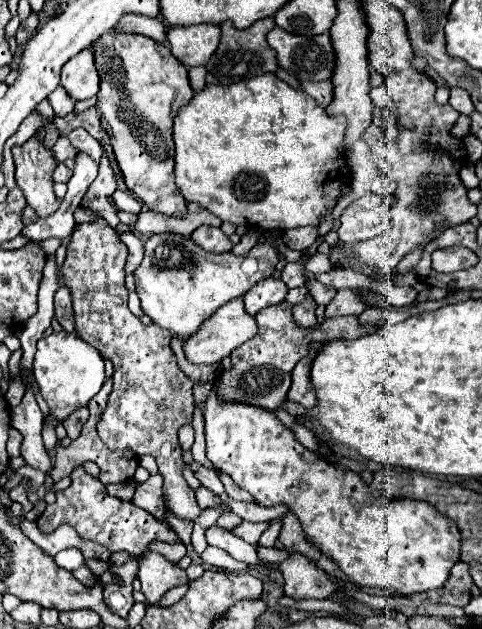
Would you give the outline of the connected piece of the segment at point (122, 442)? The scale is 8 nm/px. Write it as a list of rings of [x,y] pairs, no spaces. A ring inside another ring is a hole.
[[[100,217],[96,223],[76,225],[62,265],[64,285],[72,291],[76,333],[114,365],[114,387],[98,421],[98,435],[108,449],[132,449],[136,455],[152,455],[164,477],[166,507],[188,521],[200,515],[194,491],[182,477],[182,449],[178,429],[192,421],[192,381],[178,369],[170,349],[170,335],[156,325],[144,325],[128,309],[124,287],[124,263],[128,249],[114,229]]]

